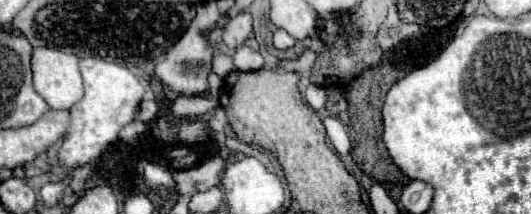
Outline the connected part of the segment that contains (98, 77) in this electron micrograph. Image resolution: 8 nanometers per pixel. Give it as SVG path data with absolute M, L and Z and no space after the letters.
M81 59L81 75L85 83L85 95L71 107L71 125L67 129L67 139L59 149L59 161L65 167L79 167L101 155L109 145L117 141L117 133L129 121L133 121L135 111L143 99L141 81L125 67L109 63L105 59Z

